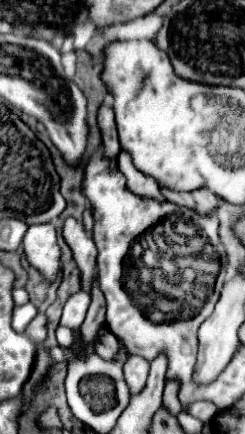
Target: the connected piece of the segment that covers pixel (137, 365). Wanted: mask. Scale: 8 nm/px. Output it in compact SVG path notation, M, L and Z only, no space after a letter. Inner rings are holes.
M128 356L128 360L124 362L124 378L132 394L138 394L144 388L148 378L148 368L150 364L142 356Z

